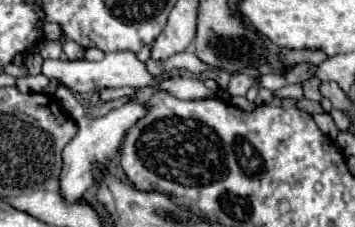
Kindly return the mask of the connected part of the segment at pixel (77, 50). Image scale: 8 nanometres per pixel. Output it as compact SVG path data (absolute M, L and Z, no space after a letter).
M66 41L66 45L64 45L64 53L68 55L68 59L70 61L76 61L76 59L82 59L84 57L84 47L82 45L78 45L78 43L74 43L74 41Z

